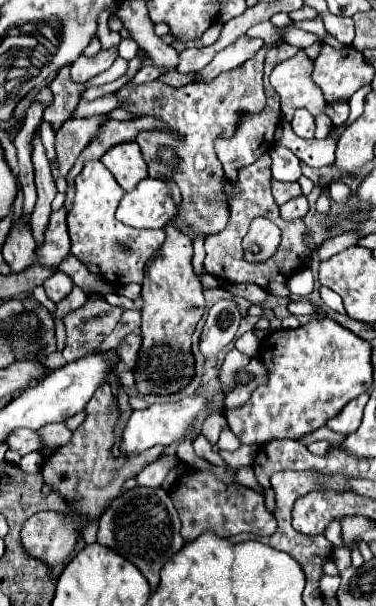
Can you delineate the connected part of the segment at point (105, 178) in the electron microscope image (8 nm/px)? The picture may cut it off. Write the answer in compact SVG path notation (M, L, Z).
M89 161L75 179L75 199L67 215L71 237L71 253L77 255L85 267L115 287L127 283L143 283L147 261L161 249L165 241L163 229L133 229L115 219L115 209L125 195L115 177L101 161Z

